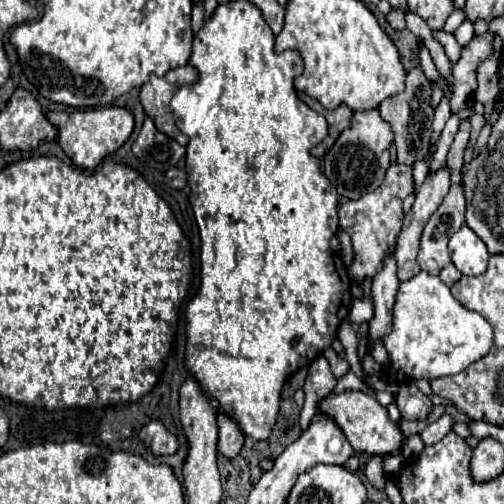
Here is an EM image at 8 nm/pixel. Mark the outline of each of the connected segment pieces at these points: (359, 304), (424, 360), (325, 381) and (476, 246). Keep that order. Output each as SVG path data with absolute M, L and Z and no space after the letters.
M368 296L362 298L352 298L352 306L350 306L350 314L348 314L348 322L370 322L374 318L374 302Z
M420 272L414 278L400 284L396 302L392 308L392 330L384 336L384 344L388 350L388 364L386 370L398 368L398 384L408 380L436 380L450 374L458 374L464 368L468 368L472 362L488 354L492 348L492 326L472 310L466 310L452 294L450 288L438 278L428 272Z
M324 356L316 358L310 368L308 368L308 378L304 382L304 392L306 392L306 402L300 412L300 428L306 430L310 426L312 416L316 414L316 402L330 394L336 386L336 378L328 366L328 360Z
M466 224L450 238L448 243L451 261L466 276L478 276L486 270L490 252Z

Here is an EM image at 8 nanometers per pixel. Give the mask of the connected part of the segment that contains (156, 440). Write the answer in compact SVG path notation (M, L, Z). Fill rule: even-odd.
M154 420L148 426L144 426L140 430L140 440L144 440L144 444L156 454L156 456L164 456L164 454L176 454L180 448L178 438L168 432L168 428L160 422Z

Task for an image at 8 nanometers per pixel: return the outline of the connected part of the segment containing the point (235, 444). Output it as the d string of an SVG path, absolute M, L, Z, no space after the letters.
M220 412L218 414L218 432L220 432L220 440L218 440L220 454L224 454L226 458L234 458L244 446L246 436L244 436L242 428L230 414Z

